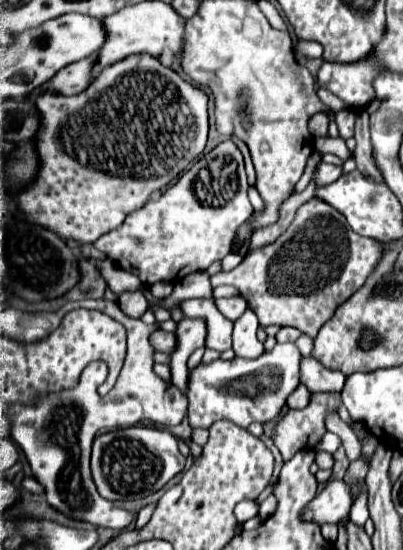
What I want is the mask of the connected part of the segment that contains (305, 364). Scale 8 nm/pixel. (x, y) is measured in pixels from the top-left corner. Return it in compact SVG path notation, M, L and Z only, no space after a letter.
M314 358L302 360L302 382L312 392L340 392L346 376L340 370L328 370Z

